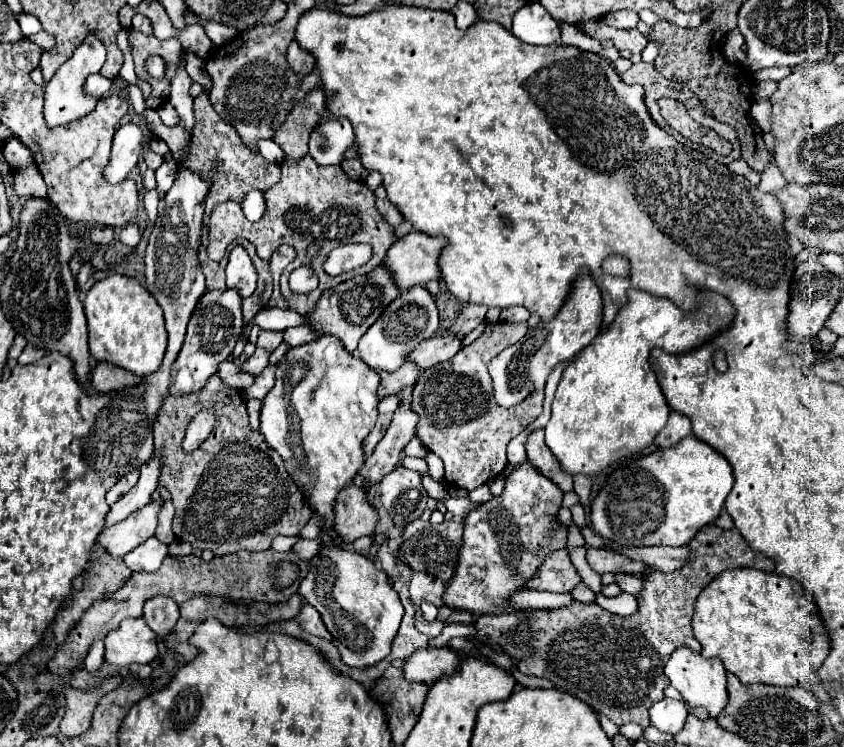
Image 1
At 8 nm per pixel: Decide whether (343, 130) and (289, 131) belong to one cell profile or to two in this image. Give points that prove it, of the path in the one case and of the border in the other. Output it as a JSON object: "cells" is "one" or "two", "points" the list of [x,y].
{"cells":"two","points":[[308,154],[308,142],[310,134],[316,127],[318,120],[321,120],[322,110],[324,110],[325,106]]}

